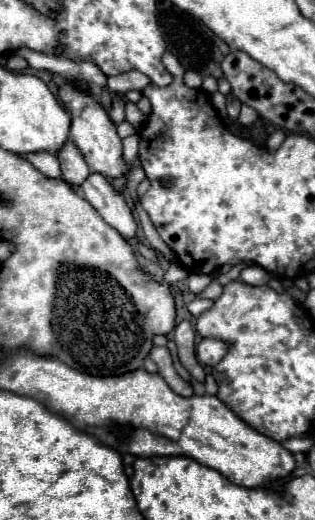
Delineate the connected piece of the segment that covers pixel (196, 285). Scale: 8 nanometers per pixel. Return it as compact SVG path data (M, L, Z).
M191 273L189 279L187 279L187 285L191 289L193 295L199 295L203 293L203 289L211 283L211 277L209 275L203 275L203 273Z

